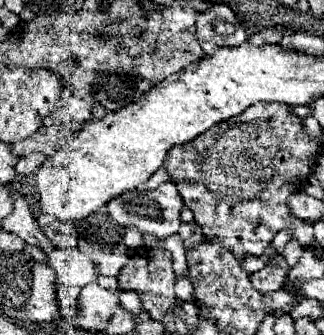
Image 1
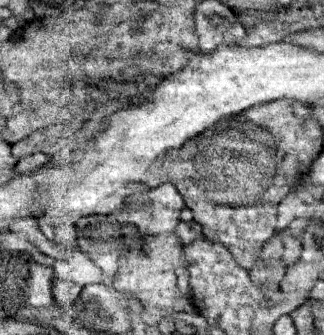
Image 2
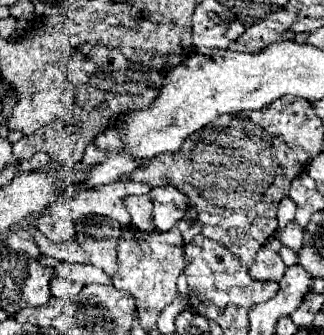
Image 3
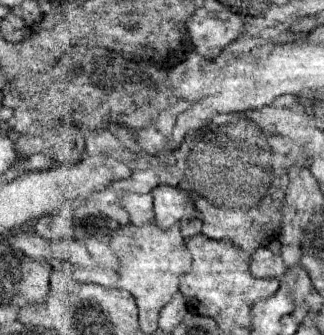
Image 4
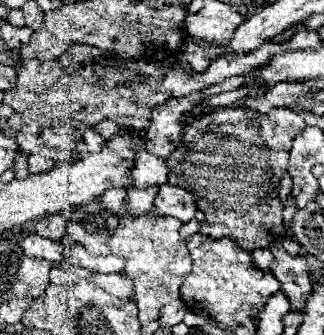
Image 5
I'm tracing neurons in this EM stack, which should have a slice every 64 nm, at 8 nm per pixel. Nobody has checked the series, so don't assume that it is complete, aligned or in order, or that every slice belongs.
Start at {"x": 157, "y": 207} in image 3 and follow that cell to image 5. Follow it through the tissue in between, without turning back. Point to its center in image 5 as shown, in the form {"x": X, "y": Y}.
{"x": 172, "y": 201}

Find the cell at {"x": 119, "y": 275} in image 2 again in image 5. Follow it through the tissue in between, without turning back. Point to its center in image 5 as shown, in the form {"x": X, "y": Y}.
{"x": 157, "y": 260}

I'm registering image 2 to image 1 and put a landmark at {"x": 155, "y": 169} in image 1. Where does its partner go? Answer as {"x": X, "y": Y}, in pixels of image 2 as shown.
{"x": 155, "y": 169}

